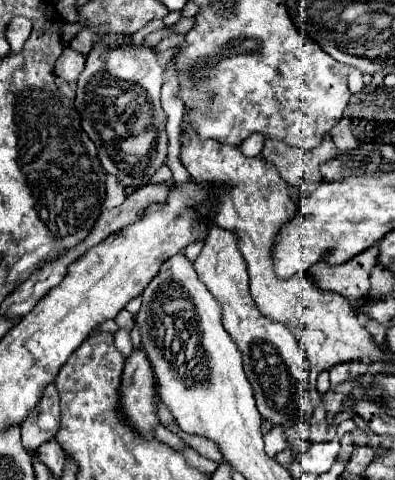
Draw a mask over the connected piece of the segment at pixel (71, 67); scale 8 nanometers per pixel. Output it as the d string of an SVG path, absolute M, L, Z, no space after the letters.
M67 47L67 49L63 49L61 57L55 63L55 75L63 77L67 83L75 83L79 73L83 71L83 65L85 65L85 57Z

